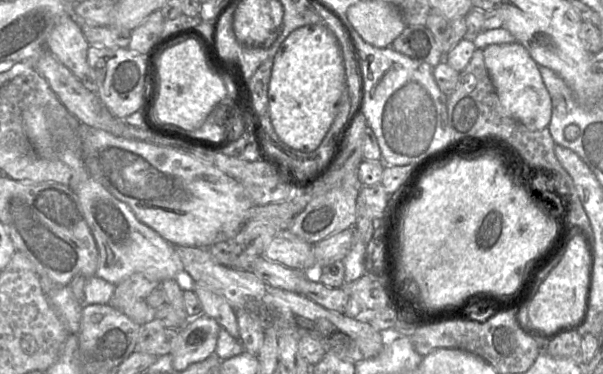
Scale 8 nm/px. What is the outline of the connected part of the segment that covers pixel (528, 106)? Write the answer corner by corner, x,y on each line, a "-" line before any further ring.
515,42
489,45
482,52
485,66
506,113
529,130
546,129
552,115
551,97
542,80
540,66
533,60
527,49

